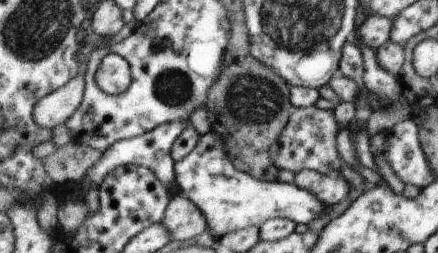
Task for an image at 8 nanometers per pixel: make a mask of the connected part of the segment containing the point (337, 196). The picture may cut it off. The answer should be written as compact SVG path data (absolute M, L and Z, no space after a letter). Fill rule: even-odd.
M303 169L296 175L293 184L307 189L326 206L341 203L349 195L349 183L340 173L323 174L311 169Z

